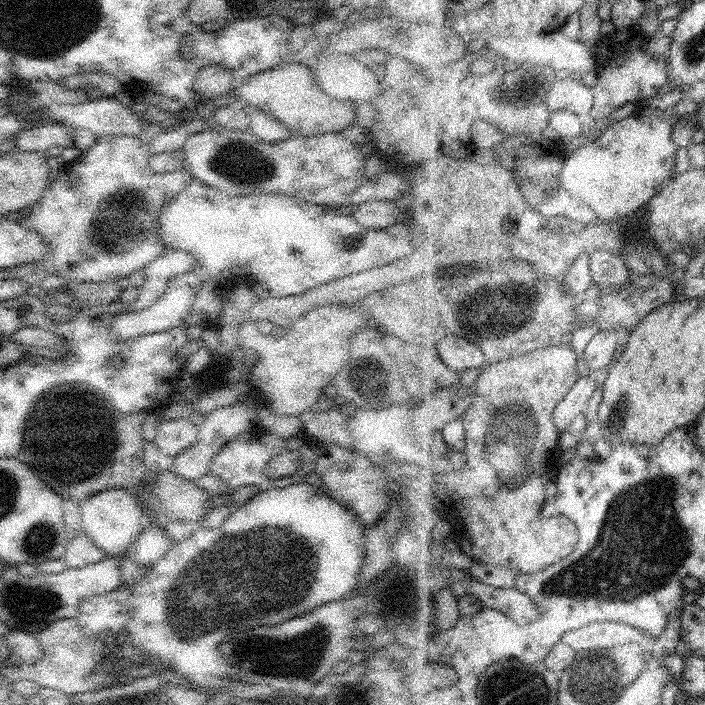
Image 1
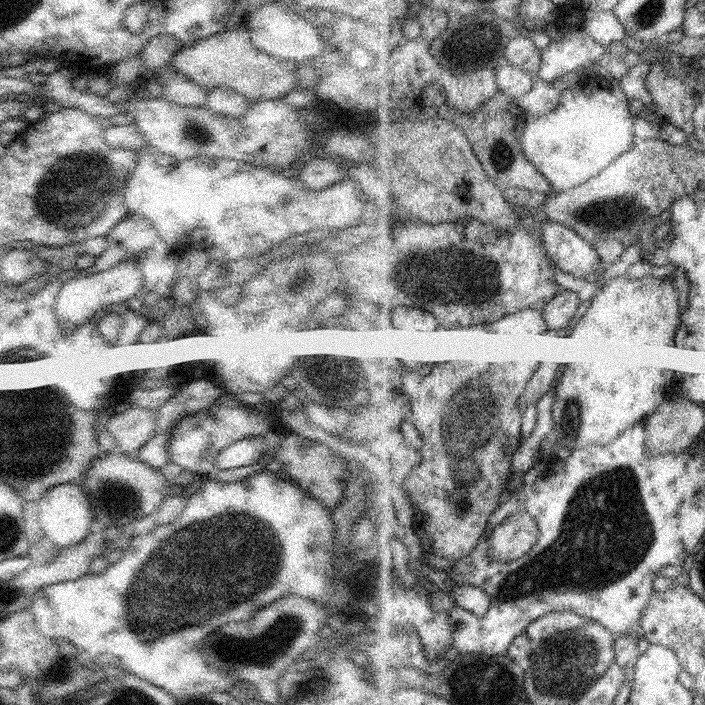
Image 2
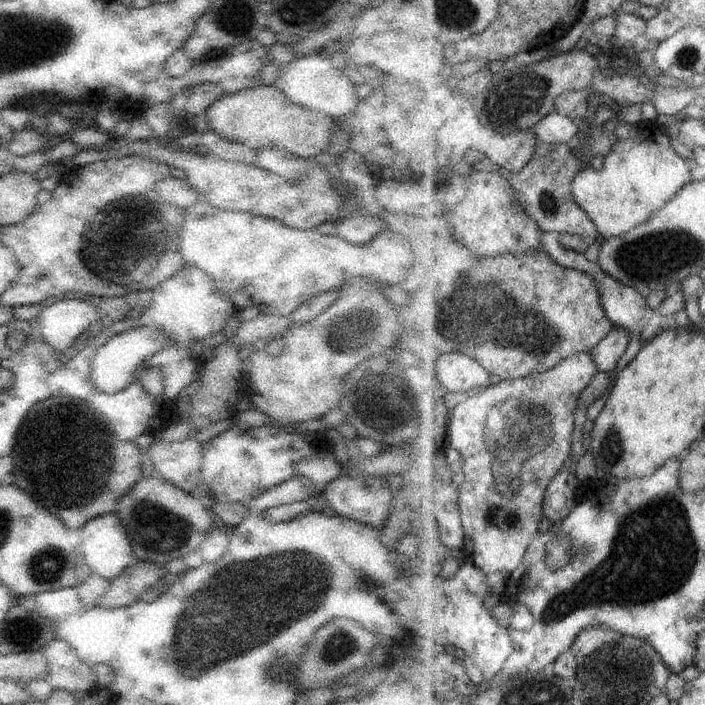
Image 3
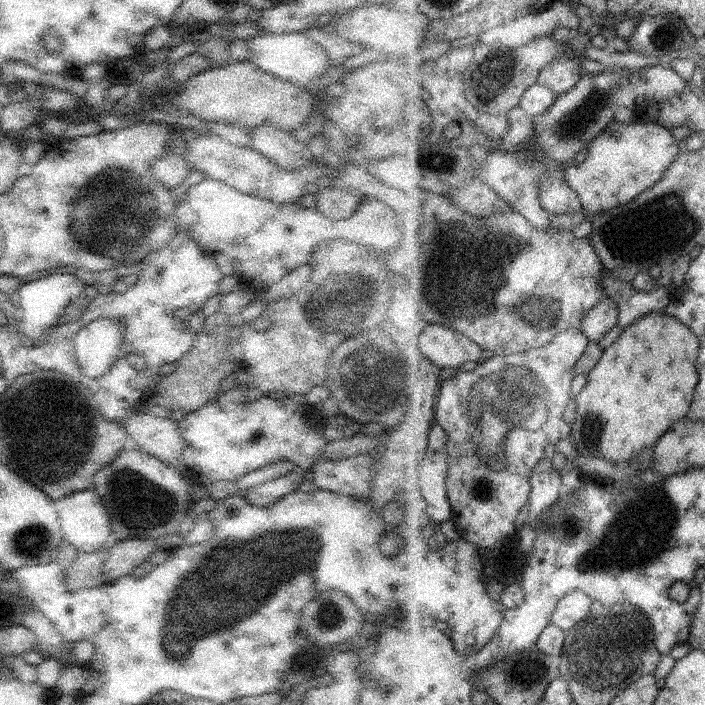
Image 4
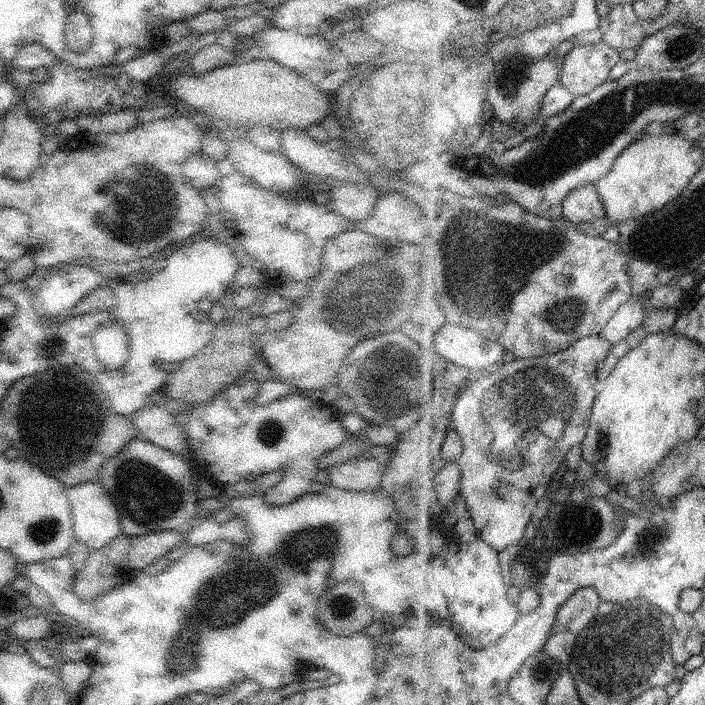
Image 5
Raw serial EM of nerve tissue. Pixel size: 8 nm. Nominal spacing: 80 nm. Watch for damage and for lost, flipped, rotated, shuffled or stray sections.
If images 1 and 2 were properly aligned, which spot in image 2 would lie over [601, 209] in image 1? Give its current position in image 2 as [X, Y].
[554, 177]

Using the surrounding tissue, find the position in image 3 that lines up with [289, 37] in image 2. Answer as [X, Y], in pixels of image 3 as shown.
[333, 94]

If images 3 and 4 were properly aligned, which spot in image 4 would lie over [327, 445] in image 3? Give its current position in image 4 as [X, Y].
[311, 420]

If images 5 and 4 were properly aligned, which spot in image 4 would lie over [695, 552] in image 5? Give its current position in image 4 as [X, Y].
[685, 544]

